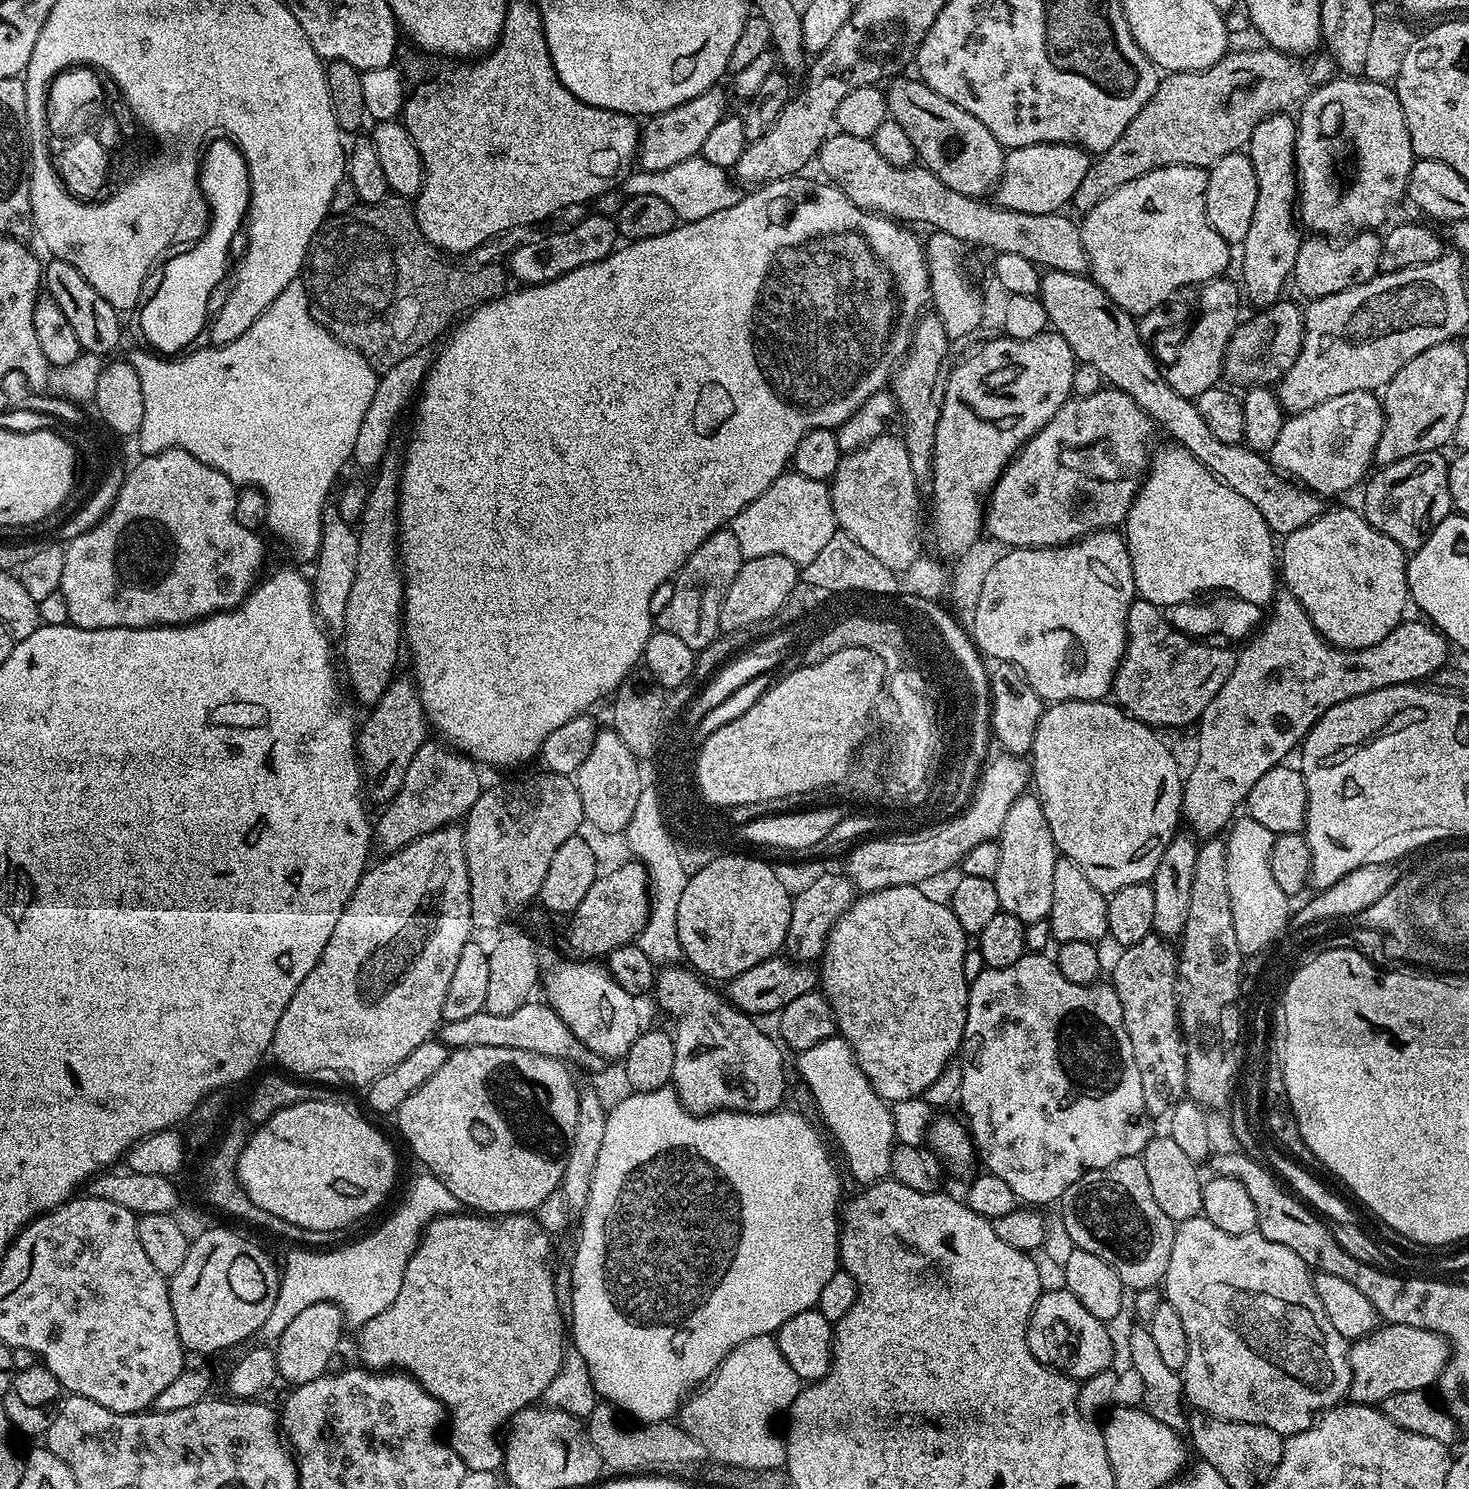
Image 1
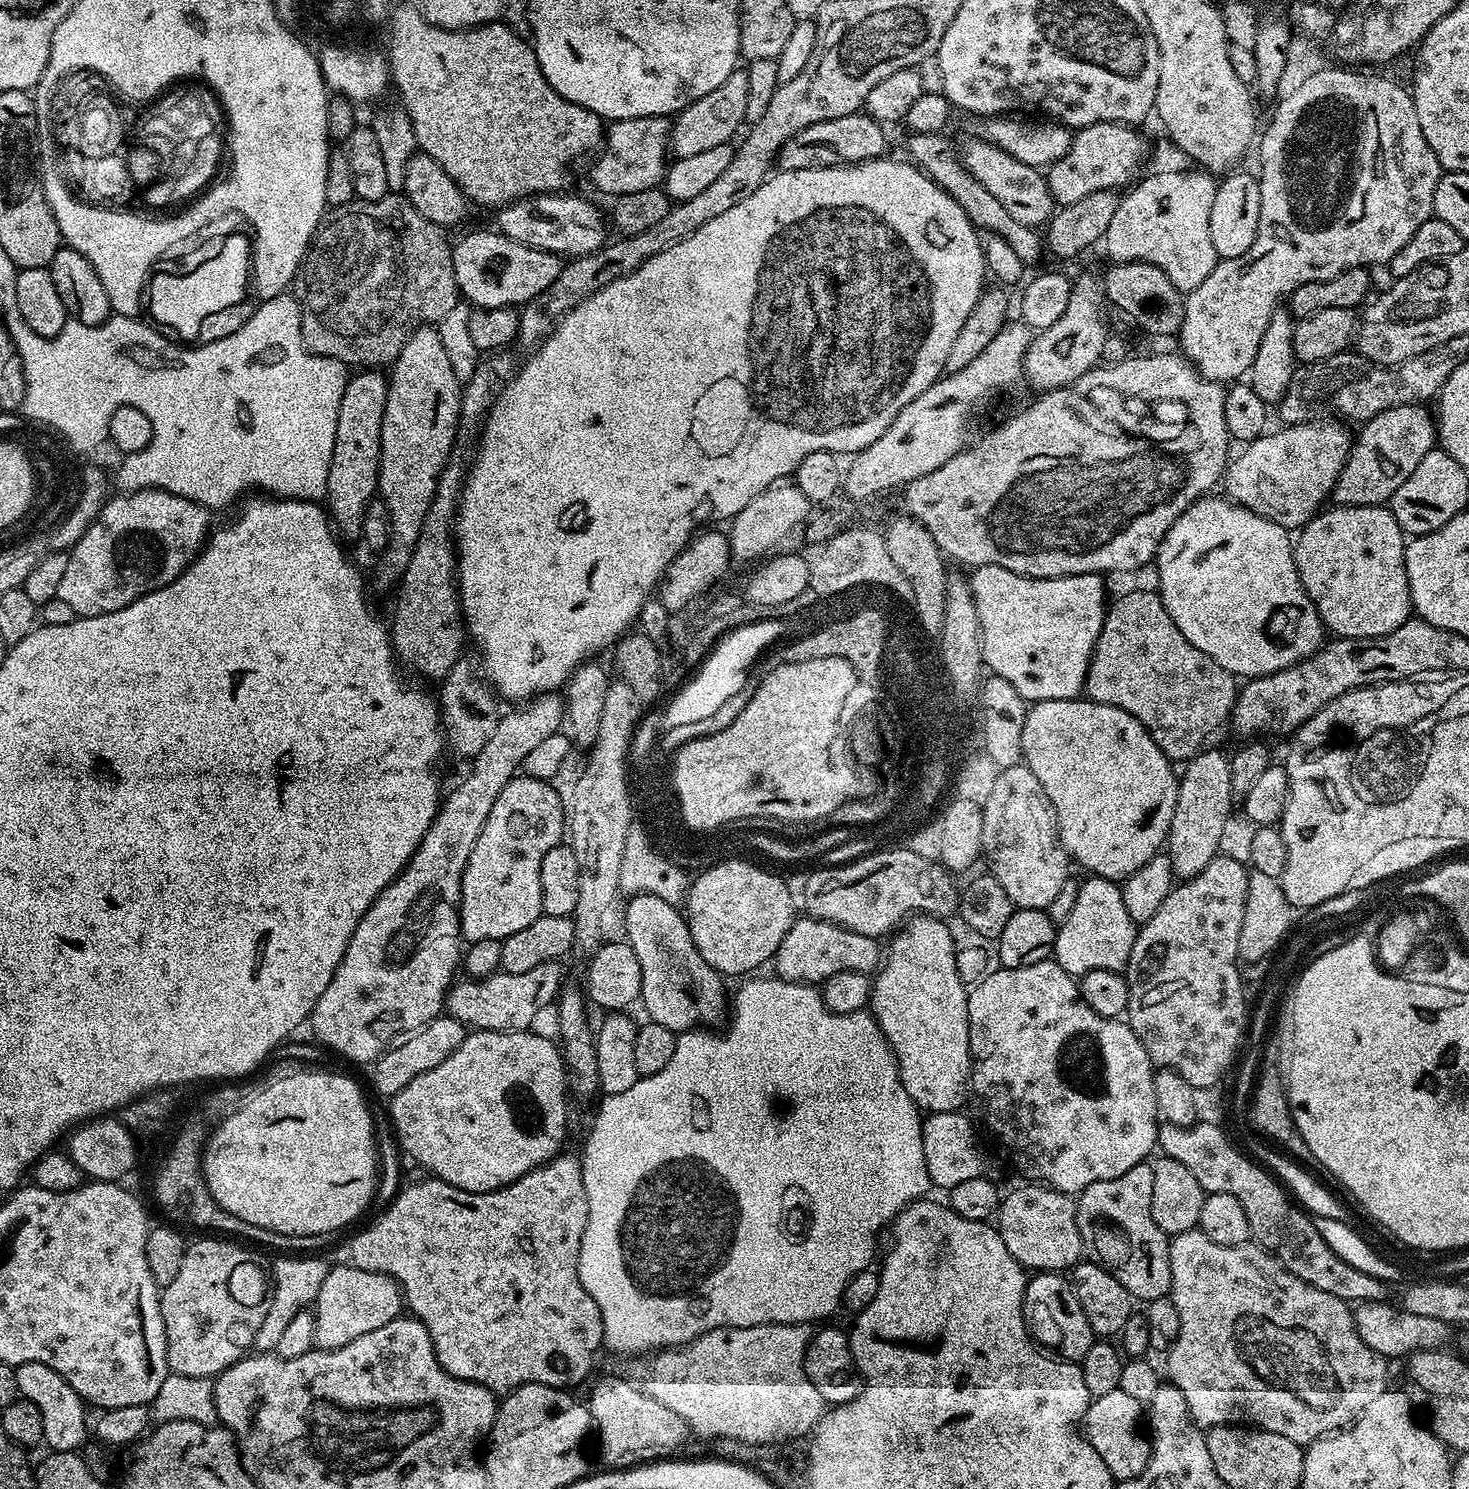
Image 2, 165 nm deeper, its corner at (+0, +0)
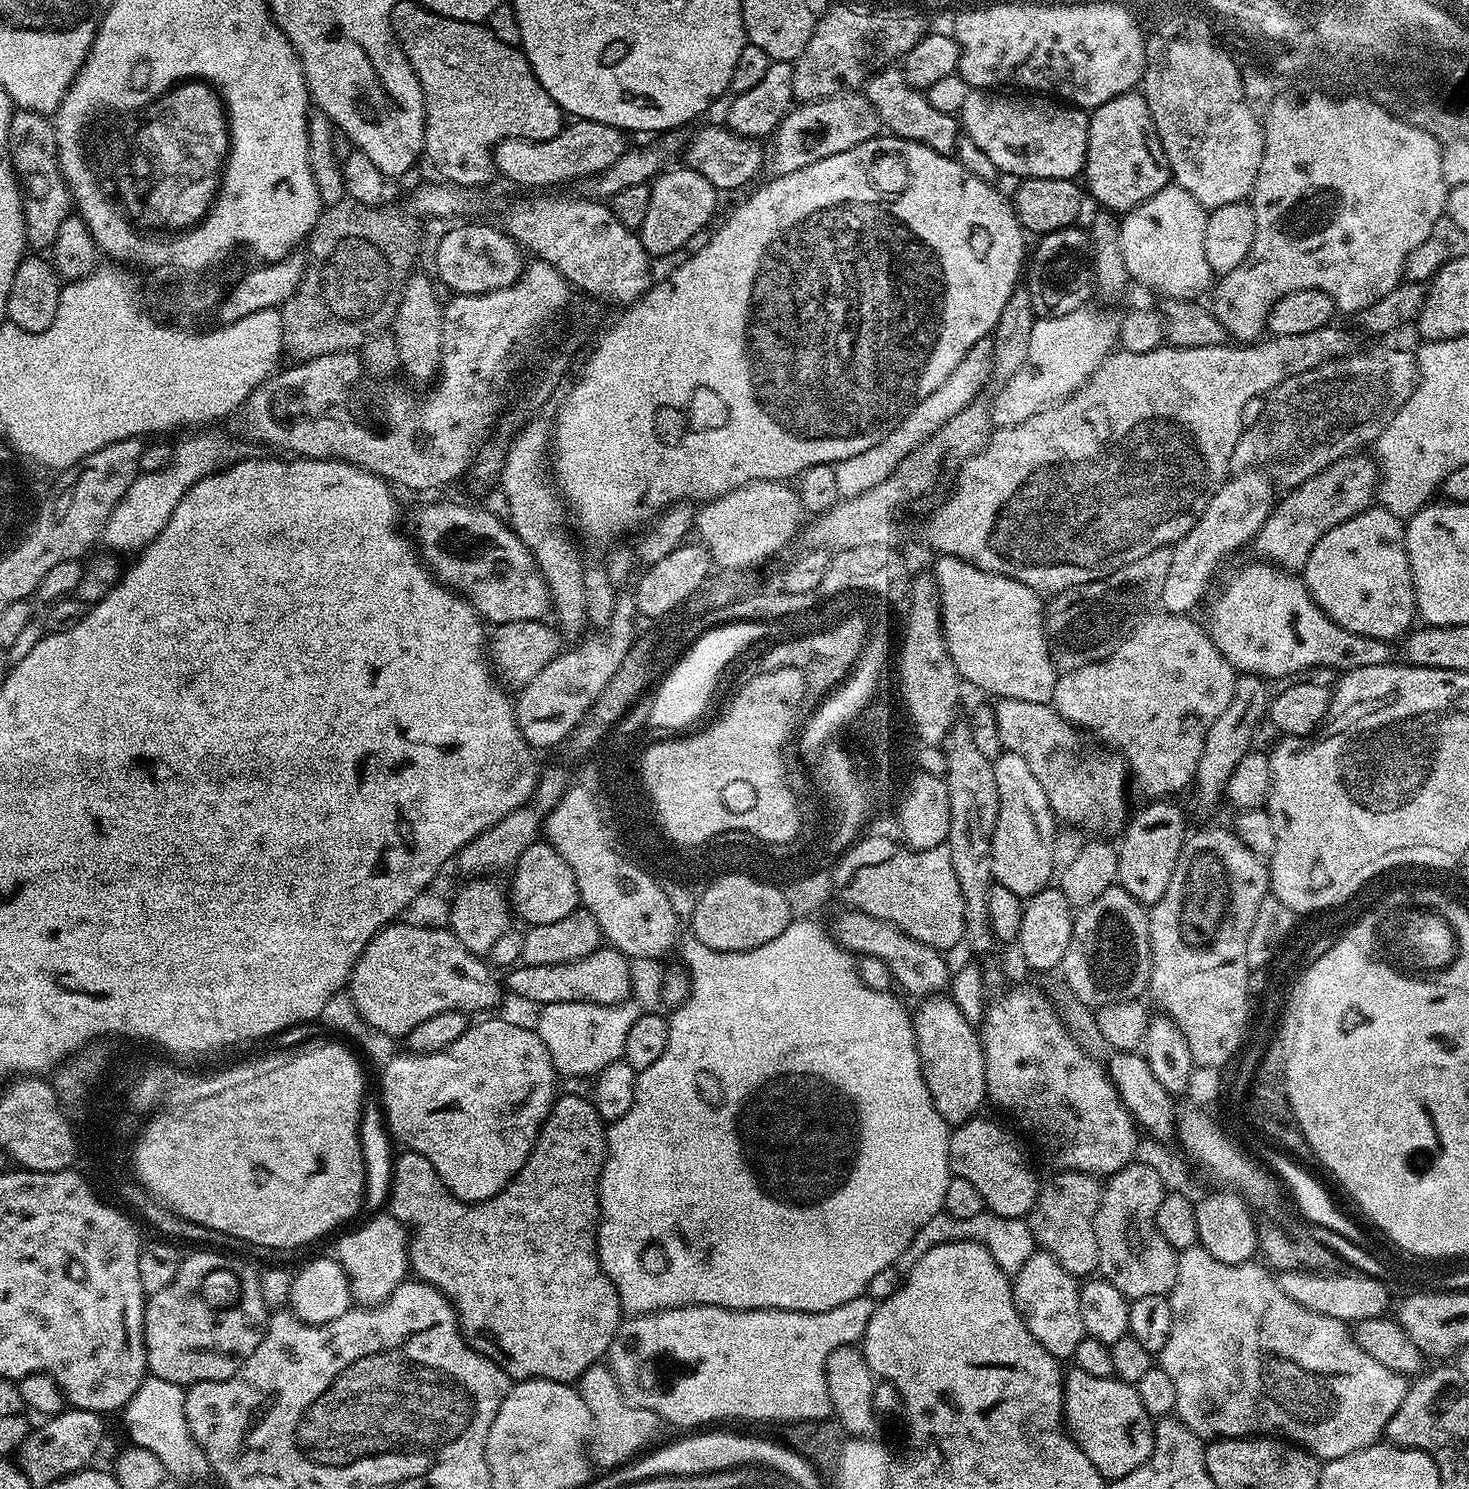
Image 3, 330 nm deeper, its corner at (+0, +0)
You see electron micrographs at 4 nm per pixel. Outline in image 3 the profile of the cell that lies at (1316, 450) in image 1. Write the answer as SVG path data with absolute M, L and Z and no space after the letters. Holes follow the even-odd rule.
M1240 470L1240 473L1229 475L1220 489L1210 498L1206 510L1194 522L1186 535L1176 541L1172 548L1170 570L1166 582L1162 582L1162 594L1159 607L1166 612L1188 614L1192 607L1205 597L1204 587L1216 568L1216 563L1223 556L1240 548L1255 537L1256 531L1266 522L1274 507L1272 500L1273 485L1267 476L1259 470Z

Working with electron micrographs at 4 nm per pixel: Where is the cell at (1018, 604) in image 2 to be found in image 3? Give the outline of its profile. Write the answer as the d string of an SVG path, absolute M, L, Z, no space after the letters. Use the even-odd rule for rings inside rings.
M953 556L935 557L936 565L930 568L930 574L936 579L936 585L940 591L940 625L944 628L944 645L950 654L950 658L954 662L956 672L960 675L961 681L973 684L976 688L981 688L984 692L989 692L992 698L1018 698L1022 702L1038 702L1039 704L1048 704L1054 694L1054 686L1058 669L1052 659L1050 645L1044 627L1045 613L1042 611L1042 596L1033 590L1030 586L1026 586L1022 582L1018 582L1009 576L999 576L997 572L987 572L978 566L974 566L965 560L959 560Z

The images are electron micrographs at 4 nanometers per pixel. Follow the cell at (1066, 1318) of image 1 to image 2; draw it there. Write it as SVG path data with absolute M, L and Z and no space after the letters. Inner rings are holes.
M1036 1272L1033 1277L1024 1285L1024 1322L1033 1341L1045 1349L1057 1348L1060 1351L1057 1353L1069 1362L1083 1360L1094 1342L1094 1333L1090 1322L1086 1322L1086 1314L1082 1314L1071 1283L1054 1272Z

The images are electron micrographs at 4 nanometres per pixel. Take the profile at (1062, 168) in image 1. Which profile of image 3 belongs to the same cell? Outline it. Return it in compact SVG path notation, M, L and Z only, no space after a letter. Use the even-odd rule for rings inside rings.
M1139 91L1123 92L1121 96L1110 98L1110 102L1091 109L1088 118L1088 149L1082 180L1084 184L1088 183L1087 195L1089 197L1092 195L1100 203L1097 205L1101 209L1117 214L1131 212L1133 208L1137 208L1139 204L1158 194L1158 190L1169 187L1168 159L1162 150L1162 142L1156 133L1148 103L1144 101Z

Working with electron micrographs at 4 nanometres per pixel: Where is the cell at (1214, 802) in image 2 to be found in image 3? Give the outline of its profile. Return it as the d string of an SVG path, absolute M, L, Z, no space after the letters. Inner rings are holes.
M1240 674L1236 677L1234 698L1230 698L1230 706L1218 714L1218 722L1210 726L1202 746L1202 758L1198 758L1198 770L1194 781L1196 796L1204 808L1212 808L1225 795L1230 774L1234 774L1234 766L1242 762L1247 752L1253 751L1252 731L1260 719L1264 720L1269 711L1270 693L1269 685L1259 676Z

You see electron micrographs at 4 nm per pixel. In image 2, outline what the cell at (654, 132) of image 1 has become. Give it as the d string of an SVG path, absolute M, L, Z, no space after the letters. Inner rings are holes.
M667 116L626 118L607 125L592 164L592 185L614 197L661 187L670 163L670 120Z

